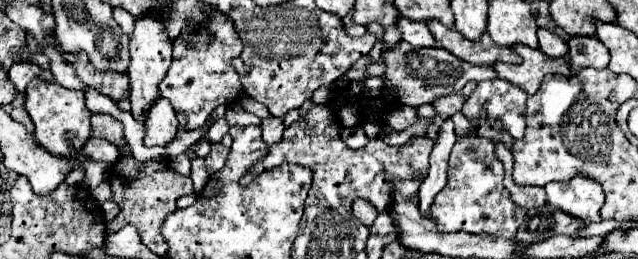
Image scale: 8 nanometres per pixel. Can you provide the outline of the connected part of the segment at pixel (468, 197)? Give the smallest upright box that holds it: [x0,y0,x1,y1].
[433,136,525,238]

